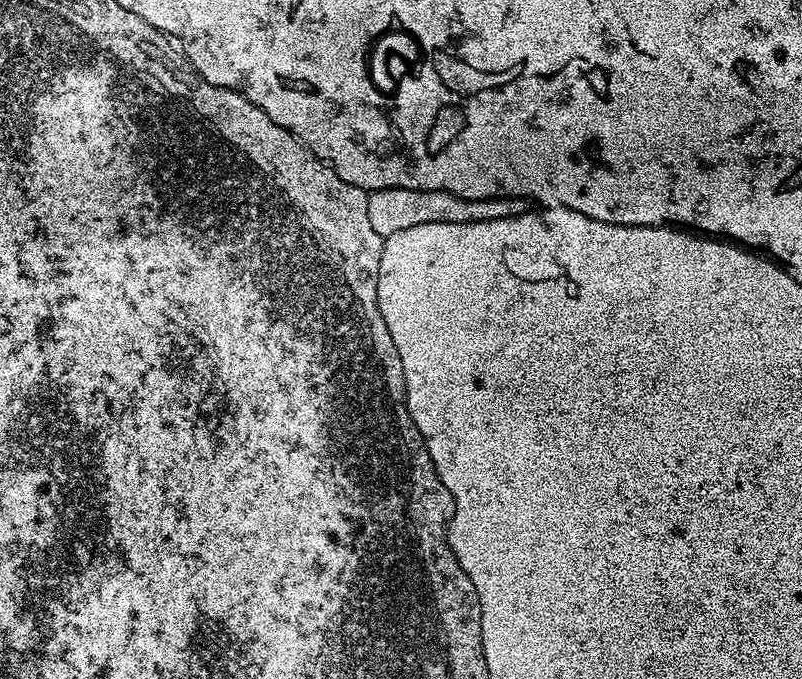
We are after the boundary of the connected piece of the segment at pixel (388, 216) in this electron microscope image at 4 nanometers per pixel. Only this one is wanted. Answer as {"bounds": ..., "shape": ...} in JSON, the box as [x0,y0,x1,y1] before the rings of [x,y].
{"bounds":[366,188,522,237],"shape":[[[387,188],[367,193],[366,210],[370,214],[370,226],[381,237],[398,234],[398,230],[410,230],[410,226],[422,226],[425,222],[490,222],[498,218],[514,218],[522,210],[517,202],[502,197],[485,201],[458,198],[449,192],[430,190],[406,190]]]}

